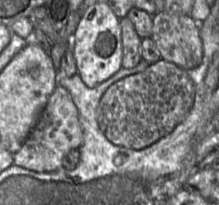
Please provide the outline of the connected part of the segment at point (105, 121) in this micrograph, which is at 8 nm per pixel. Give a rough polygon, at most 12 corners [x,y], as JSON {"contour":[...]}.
{"contour":[[161,59],[108,88],[98,124],[144,149],[185,120],[188,70]]}

